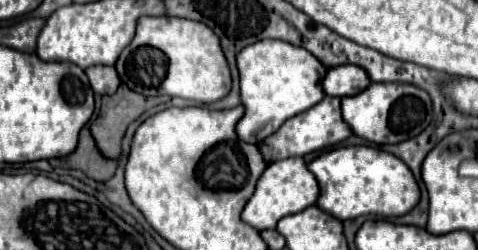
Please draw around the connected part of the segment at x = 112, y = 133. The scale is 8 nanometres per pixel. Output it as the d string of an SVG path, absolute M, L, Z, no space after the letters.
M124 84L116 94L104 96L98 118L90 124L90 132L104 158L120 154L120 142L130 122L146 110L146 98L128 90Z

